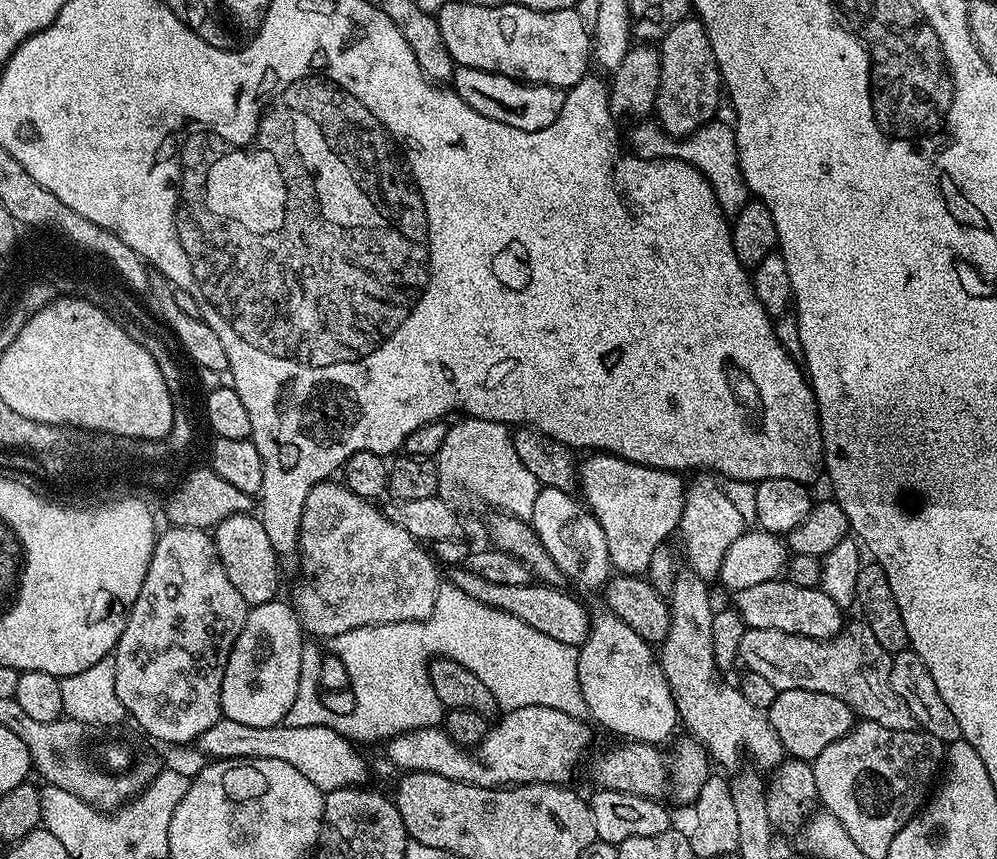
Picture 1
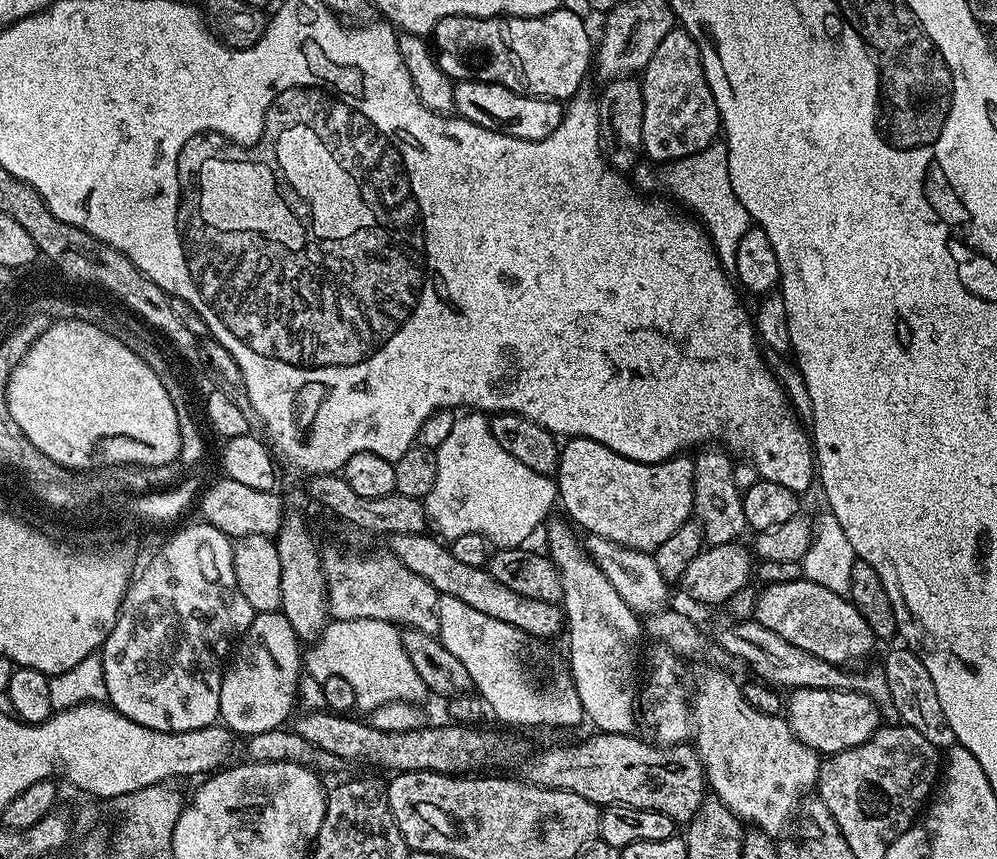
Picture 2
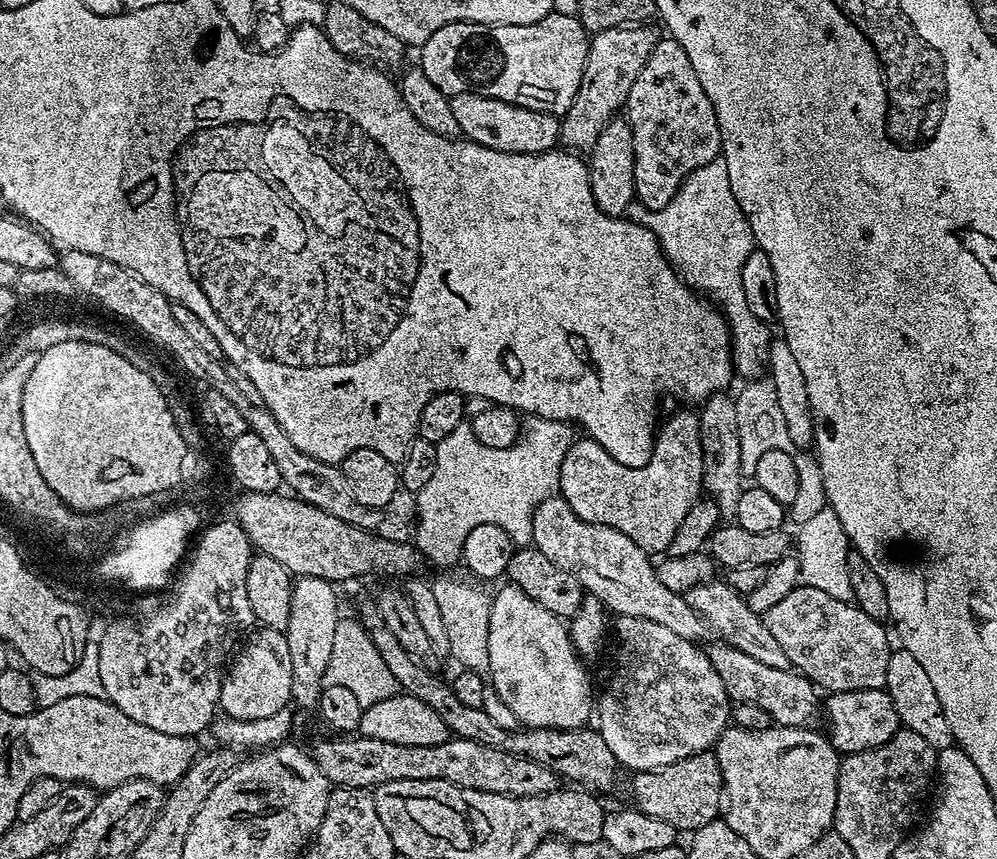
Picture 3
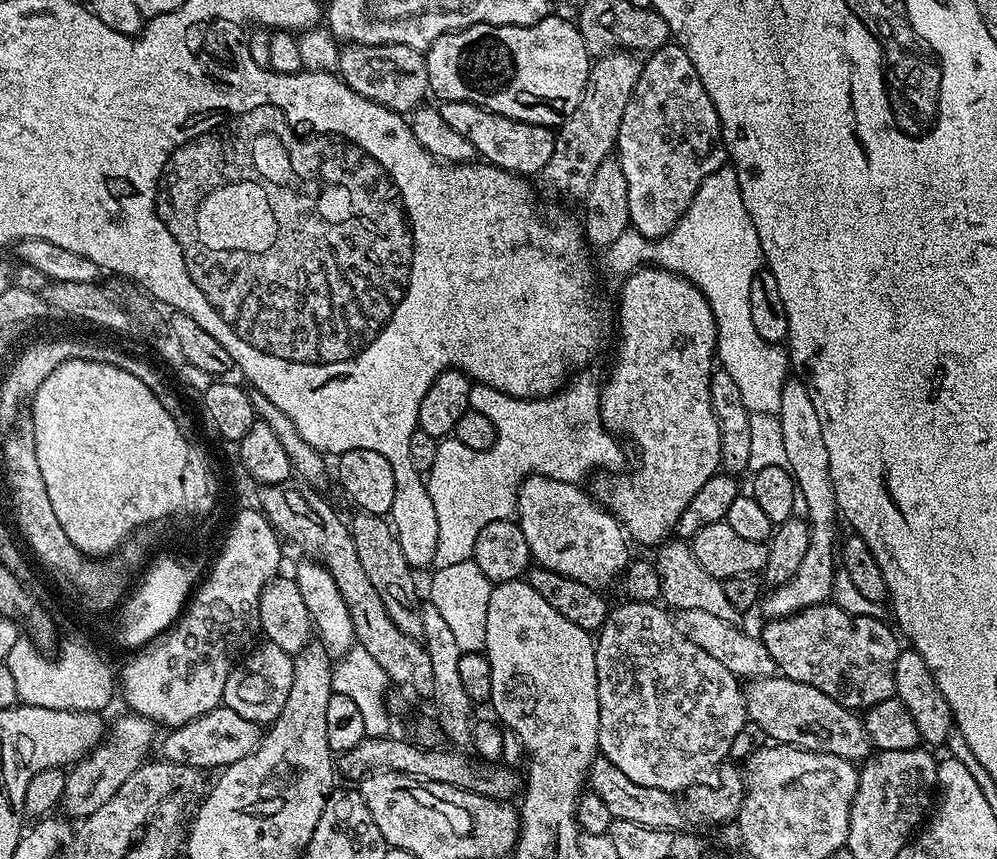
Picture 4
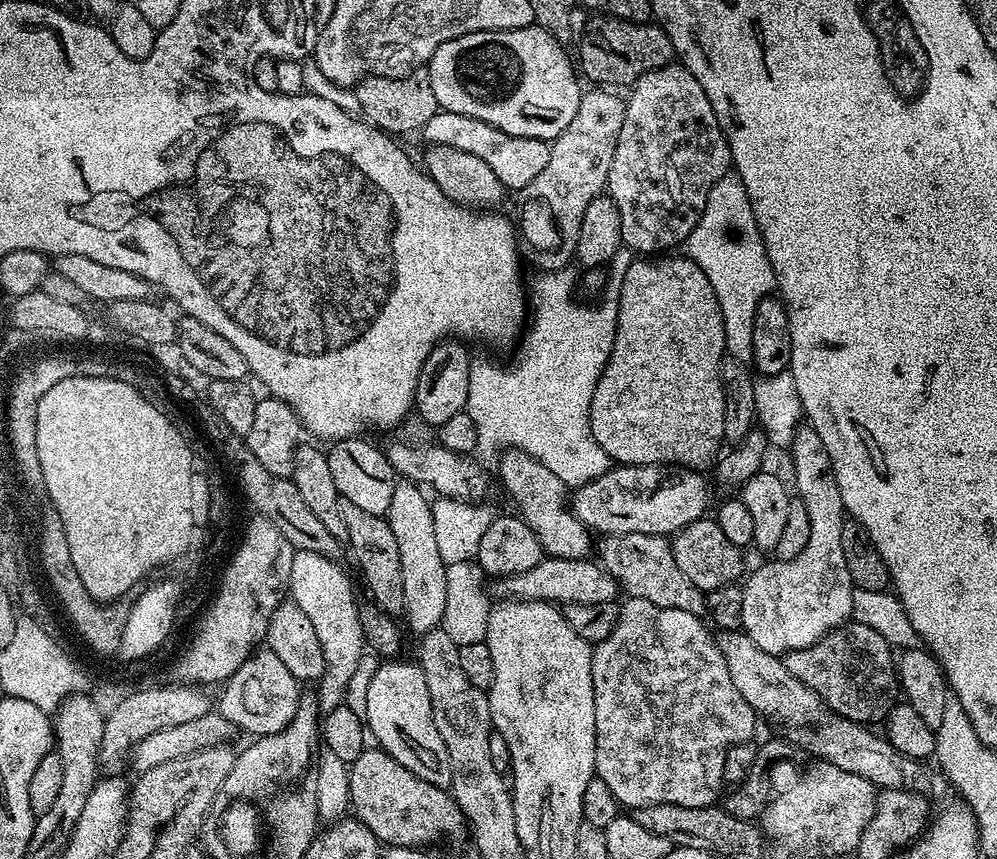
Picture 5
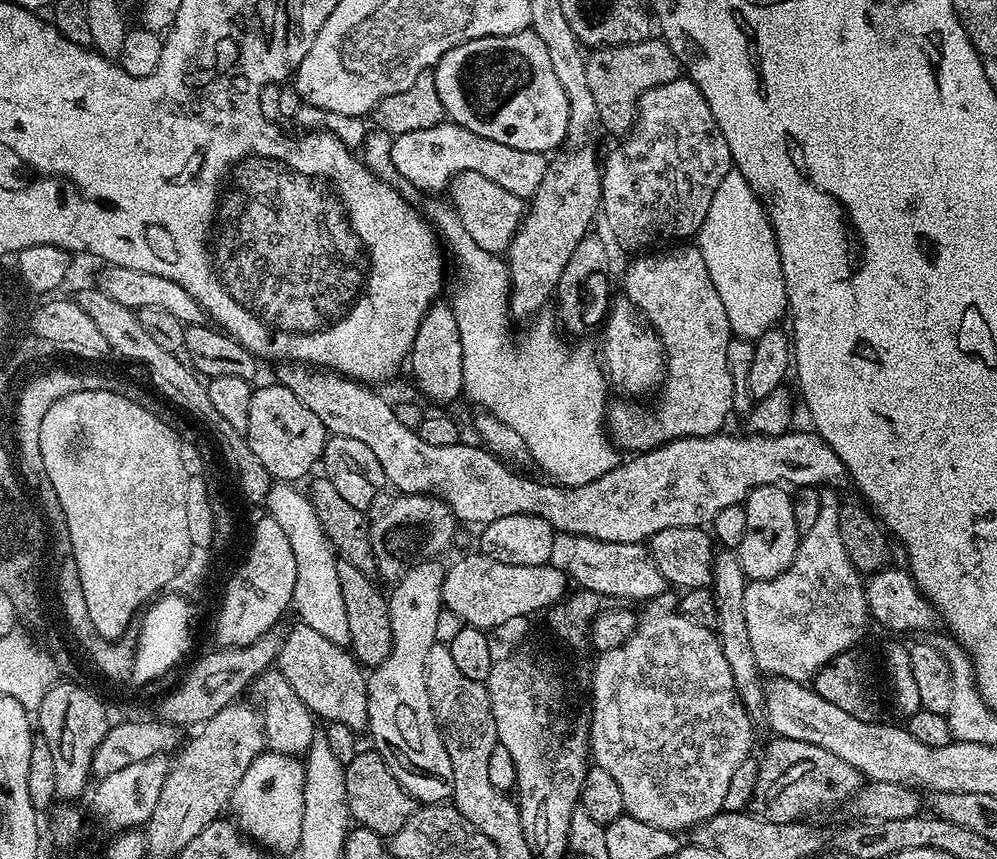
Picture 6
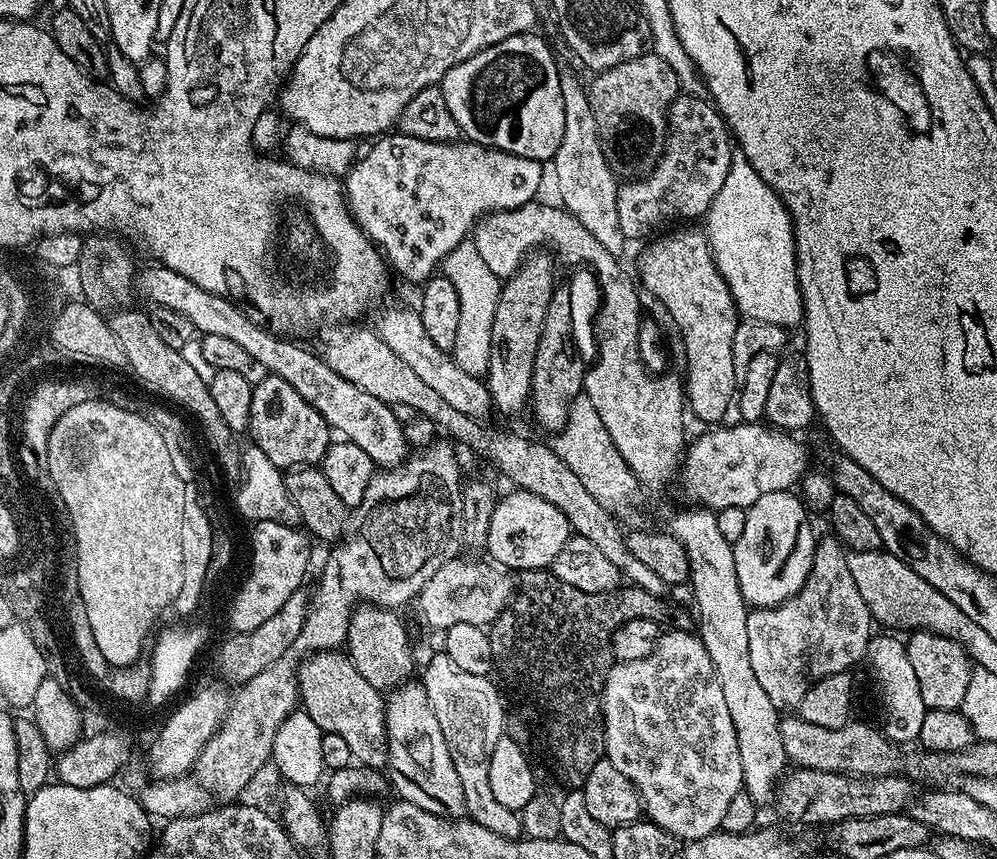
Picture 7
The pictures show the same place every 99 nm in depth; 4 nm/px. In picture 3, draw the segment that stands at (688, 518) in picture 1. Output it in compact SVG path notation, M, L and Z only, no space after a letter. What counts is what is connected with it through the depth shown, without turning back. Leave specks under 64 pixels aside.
M715 392L699 409L700 441L702 442L703 491L717 504L721 517L735 517L742 491L741 443L738 442L738 419L735 399L724 392Z

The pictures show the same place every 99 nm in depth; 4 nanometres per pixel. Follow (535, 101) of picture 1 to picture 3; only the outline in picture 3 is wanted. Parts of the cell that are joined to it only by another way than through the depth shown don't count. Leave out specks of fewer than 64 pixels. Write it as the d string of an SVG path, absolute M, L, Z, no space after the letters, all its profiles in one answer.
M476 92L454 94L450 98L450 110L458 121L460 136L465 140L477 140L490 150L502 150L514 154L538 154L553 151L560 144L561 117L551 112L535 112L498 98L480 96Z

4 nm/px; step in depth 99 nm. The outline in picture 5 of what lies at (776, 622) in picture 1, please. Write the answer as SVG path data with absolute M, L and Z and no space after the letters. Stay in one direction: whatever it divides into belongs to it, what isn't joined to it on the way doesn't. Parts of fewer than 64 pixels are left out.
M849 622L842 630L827 632L818 642L806 646L802 650L785 652L783 657L786 670L798 678L810 690L820 695L829 713L835 714L841 720L853 720L855 724L876 726L876 723L887 721L888 712L898 702L898 664L894 659L894 648L882 638L877 630L868 626Z

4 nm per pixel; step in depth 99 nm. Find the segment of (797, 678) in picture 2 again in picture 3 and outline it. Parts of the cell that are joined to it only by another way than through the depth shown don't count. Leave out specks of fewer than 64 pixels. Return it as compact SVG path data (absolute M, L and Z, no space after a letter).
M713 578L707 584L694 586L688 592L683 593L683 598L698 615L704 618L709 629L720 635L717 637L723 643L742 650L742 654L750 654L750 658L758 658L758 662L762 662L765 666L789 667L782 646L778 646L774 634L766 630L763 615L750 610L747 599L741 593L734 591L723 579Z

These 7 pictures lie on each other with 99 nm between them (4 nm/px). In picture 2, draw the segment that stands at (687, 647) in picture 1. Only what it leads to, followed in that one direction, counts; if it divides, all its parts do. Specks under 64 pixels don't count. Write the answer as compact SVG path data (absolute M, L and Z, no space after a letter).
M716 666L703 670L705 672L696 680L696 692L694 688L690 696L690 715L694 725L694 747L704 763L707 787L745 825L765 832L767 836L779 837L793 823L802 801L815 789L821 757L799 740L783 715L758 714L758 710L746 702L743 687L720 672L724 670Z

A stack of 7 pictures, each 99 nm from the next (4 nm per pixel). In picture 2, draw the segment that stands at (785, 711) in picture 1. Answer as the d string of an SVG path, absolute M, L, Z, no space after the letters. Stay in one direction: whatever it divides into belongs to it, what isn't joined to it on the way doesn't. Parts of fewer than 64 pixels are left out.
M798 688L786 700L786 719L794 734L818 754L862 746L882 727L880 708L866 694L843 688Z

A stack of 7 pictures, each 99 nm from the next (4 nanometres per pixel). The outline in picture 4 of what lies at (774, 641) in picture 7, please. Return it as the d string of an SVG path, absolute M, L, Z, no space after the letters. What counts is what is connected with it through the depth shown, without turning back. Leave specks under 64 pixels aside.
M788 378L782 388L781 406L778 417L782 428L783 447L786 450L788 471L796 481L796 490L805 496L808 507L806 517L810 528L810 546L806 546L806 558L802 558L802 566L798 566L798 574L784 584L775 585L772 592L765 591L758 604L758 612L768 620L777 620L780 616L793 616L795 612L802 611L815 604L825 603L832 595L832 584L838 573L838 536L836 540L836 520L838 509L836 495L830 478L830 454L826 454L826 441L822 439L822 422L818 422L818 410L814 410L814 402L810 402L808 387L799 378Z

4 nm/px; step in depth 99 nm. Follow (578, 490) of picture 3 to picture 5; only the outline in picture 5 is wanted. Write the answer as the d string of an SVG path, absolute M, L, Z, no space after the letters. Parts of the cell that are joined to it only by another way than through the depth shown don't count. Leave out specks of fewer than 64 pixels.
M636 258L626 270L624 281L620 287L620 299L616 302L618 310L618 330L614 338L614 350L610 354L610 358L606 362L606 366L602 370L602 374L598 378L598 386L594 386L594 398L590 402L590 430L594 434L594 442L598 442L598 446L602 446L602 450L608 452L609 457L616 462L631 462L633 464L663 464L665 466L679 466L681 468L691 468L693 470L707 469L707 464L711 465L717 459L718 453L721 451L720 444L725 443L724 438L724 383L720 377L720 363L724 361L726 349L724 347L724 323L722 322L722 310L718 306L718 298L714 294L714 286L710 286L710 278L706 278L706 274L702 274L702 269L692 260L681 258L681 260L664 260L668 258Z

